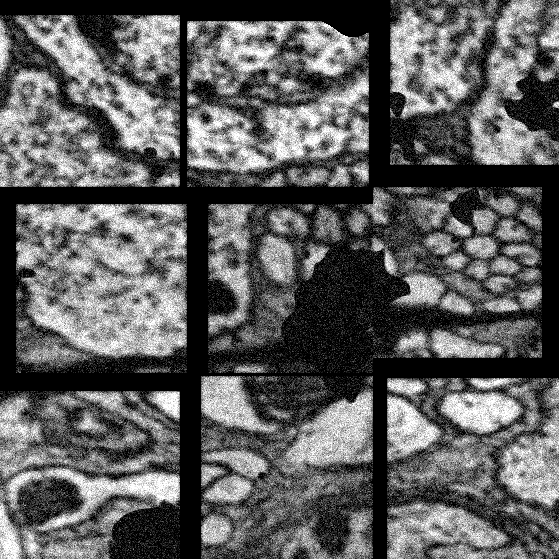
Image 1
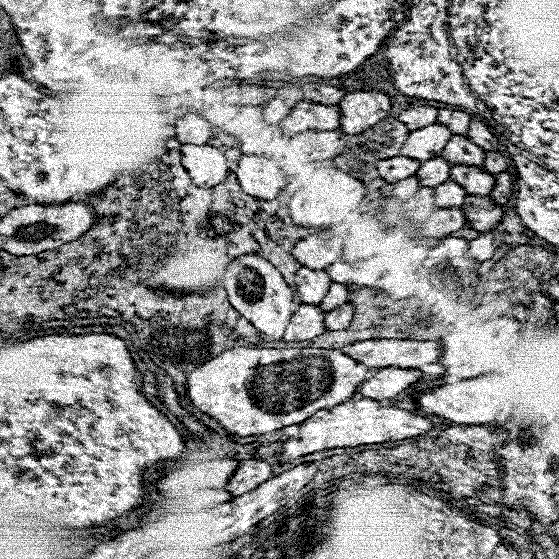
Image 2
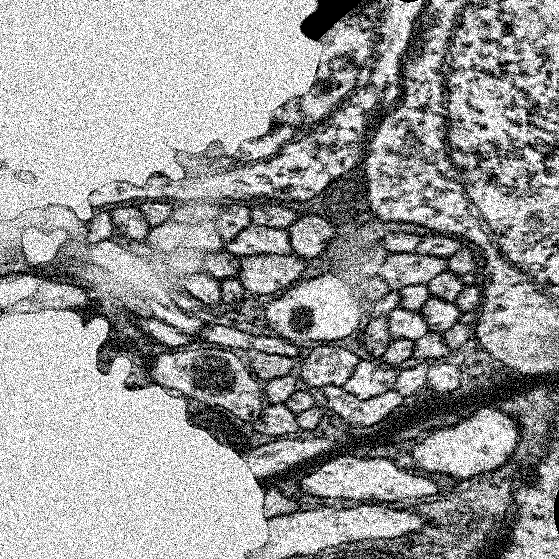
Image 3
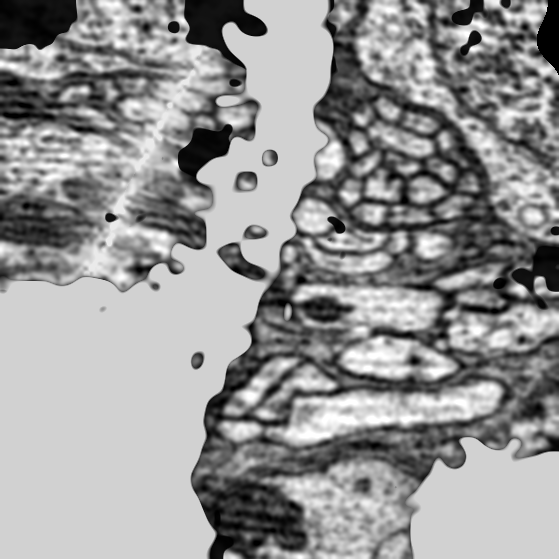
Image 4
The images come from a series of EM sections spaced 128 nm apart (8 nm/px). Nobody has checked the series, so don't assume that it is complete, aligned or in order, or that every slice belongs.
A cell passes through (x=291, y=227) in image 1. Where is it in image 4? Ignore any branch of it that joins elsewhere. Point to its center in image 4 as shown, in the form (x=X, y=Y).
(x=78, y=93)

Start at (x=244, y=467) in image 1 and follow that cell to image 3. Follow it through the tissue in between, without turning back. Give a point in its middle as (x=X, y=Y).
(x=273, y=504)

